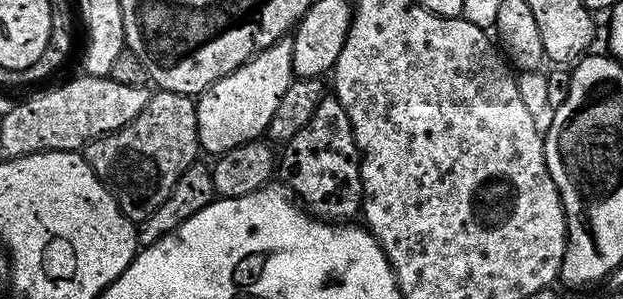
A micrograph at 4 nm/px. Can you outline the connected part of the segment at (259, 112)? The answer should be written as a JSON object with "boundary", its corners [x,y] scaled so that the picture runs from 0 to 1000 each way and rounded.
{"boundary":[[[449,137],[417,167],[390,207],[380,234],[358,251],[318,321],[319,488],[343,525],[392,492],[424,462],[437,435],[451,338],[457,328],[477,254],[470,231],[472,140]]]}

